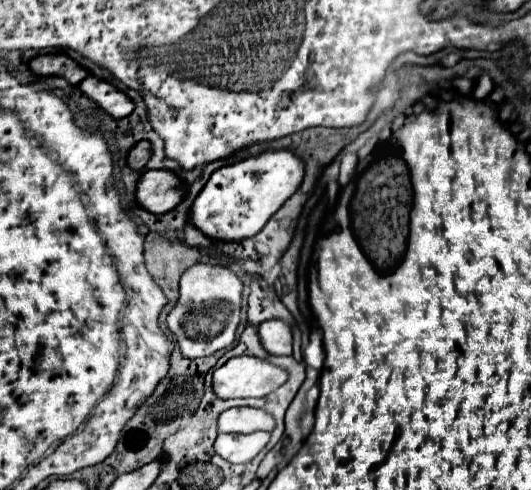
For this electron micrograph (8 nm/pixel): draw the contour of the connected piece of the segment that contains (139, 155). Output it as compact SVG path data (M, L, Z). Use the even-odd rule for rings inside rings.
M141 140L141 142L137 142L137 144L129 150L129 154L127 154L127 166L129 166L131 170L139 172L139 170L145 168L145 164L147 164L149 158L151 158L151 146L149 146L147 140Z

